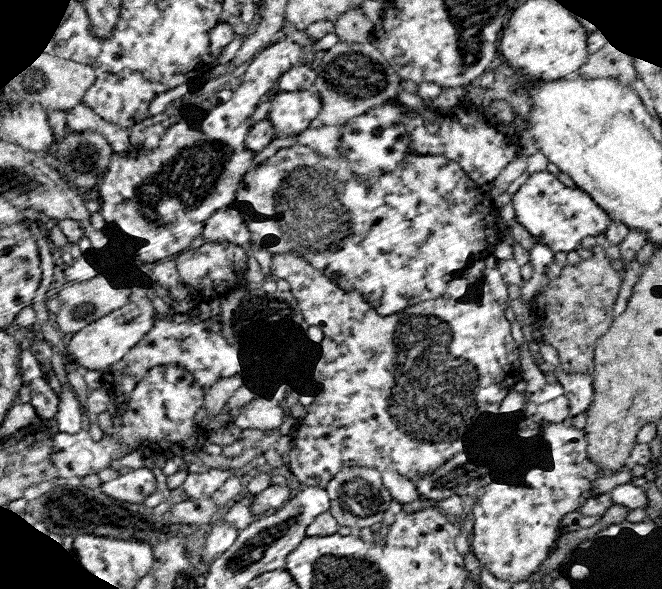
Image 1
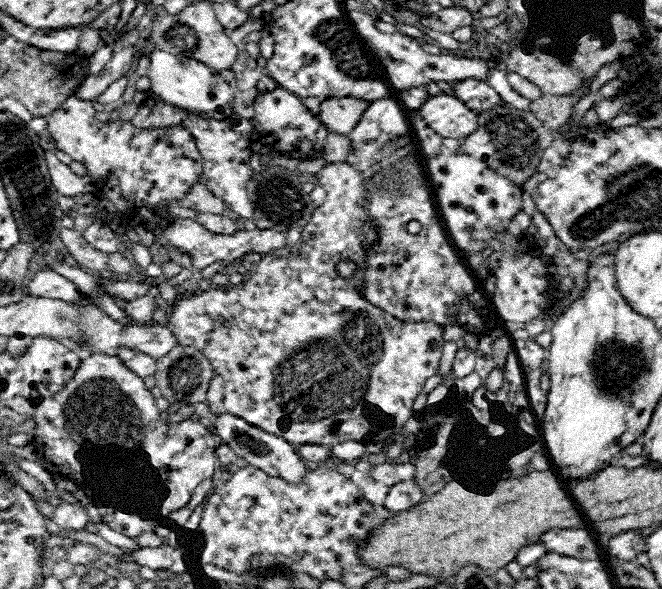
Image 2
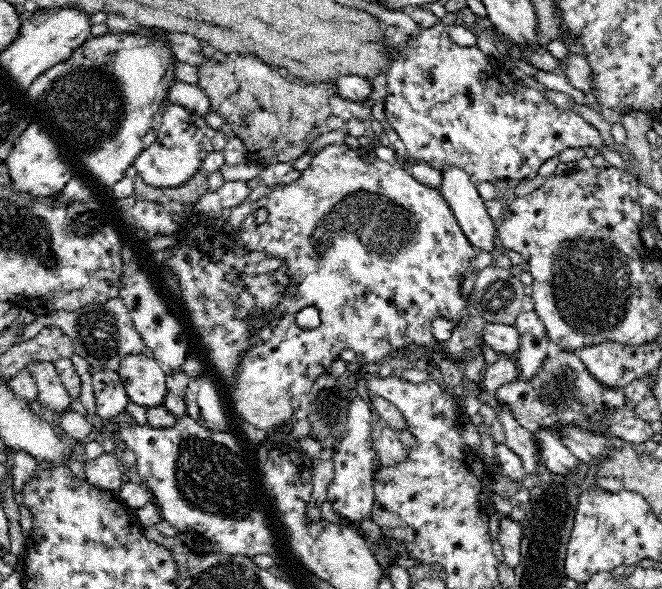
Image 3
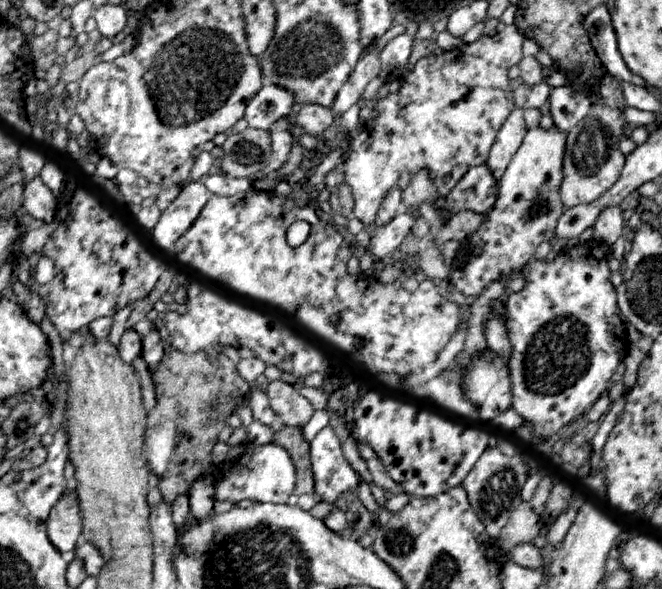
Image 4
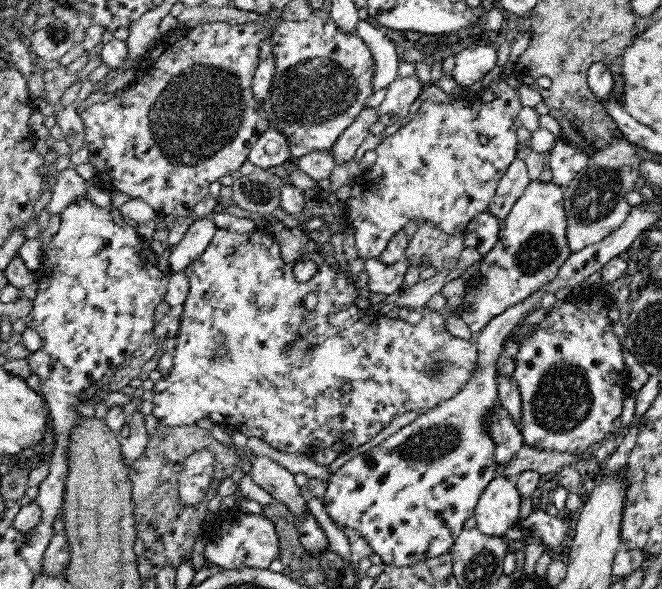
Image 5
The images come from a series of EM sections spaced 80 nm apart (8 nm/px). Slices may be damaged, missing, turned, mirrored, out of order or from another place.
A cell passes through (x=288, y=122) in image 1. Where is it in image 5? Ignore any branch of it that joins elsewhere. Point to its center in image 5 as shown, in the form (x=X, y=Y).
(x=498, y=507)

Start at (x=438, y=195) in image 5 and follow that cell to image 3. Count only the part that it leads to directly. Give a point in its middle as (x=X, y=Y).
(x=437, y=498)

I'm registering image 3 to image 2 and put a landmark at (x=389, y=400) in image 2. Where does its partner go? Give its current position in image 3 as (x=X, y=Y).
(x=327, y=183)

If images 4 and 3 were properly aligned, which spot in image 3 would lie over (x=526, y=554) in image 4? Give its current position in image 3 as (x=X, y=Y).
(x=22, y=333)

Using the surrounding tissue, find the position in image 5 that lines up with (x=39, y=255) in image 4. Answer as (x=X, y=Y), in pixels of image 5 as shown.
(x=23, y=323)

